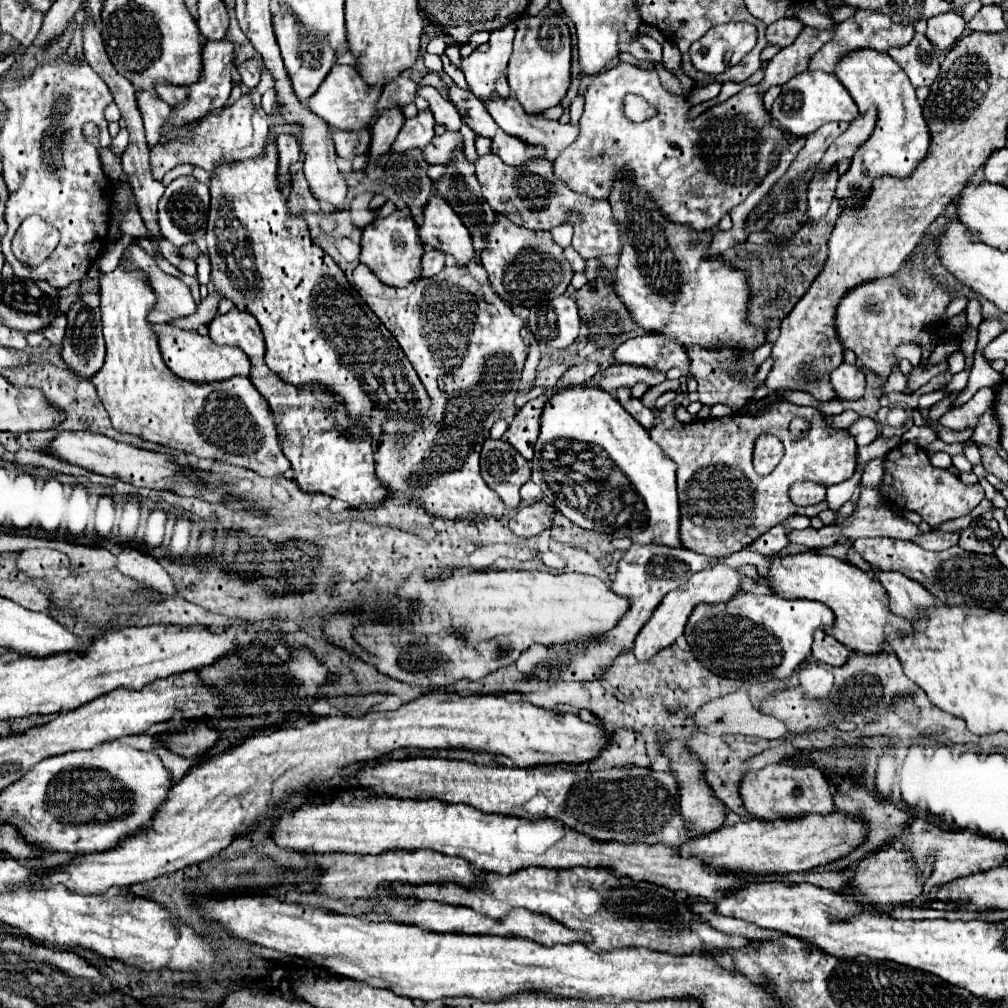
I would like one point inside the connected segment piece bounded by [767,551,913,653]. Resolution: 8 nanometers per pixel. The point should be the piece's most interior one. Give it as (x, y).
(860, 605)

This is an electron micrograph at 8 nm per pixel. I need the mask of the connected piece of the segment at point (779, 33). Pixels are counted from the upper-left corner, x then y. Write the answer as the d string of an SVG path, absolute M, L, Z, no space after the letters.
M787 17L787 19L779 19L775 23L771 23L767 27L767 41L771 45L779 45L779 47L787 47L795 41L795 37L801 33L803 29L803 21L797 17Z

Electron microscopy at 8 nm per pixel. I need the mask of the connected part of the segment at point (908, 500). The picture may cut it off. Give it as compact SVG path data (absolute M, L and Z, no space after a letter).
M897 445L895 449L891 449L891 453L887 453L883 465L885 473L879 485L881 499L895 503L899 509L919 513L923 521L927 521L933 529L939 527L943 521L967 515L985 497L981 485L965 485L951 471L933 467L925 449L917 445Z

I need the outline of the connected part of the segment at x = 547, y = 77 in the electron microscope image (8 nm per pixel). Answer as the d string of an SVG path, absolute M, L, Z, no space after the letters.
M543 9L539 15L529 17L525 15L517 23L517 33L513 41L513 53L507 67L507 79L511 81L509 87L525 113L545 113L549 107L561 103L569 89L569 75L571 75L571 35L567 23L561 15L553 13L551 9Z

